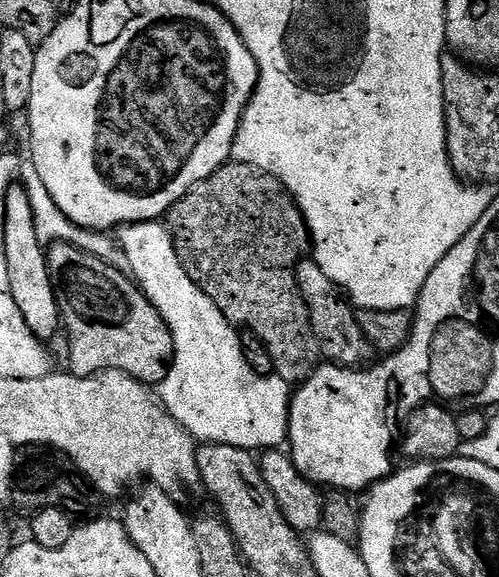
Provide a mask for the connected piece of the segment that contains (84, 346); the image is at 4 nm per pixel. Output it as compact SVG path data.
M62 241L47 248L48 276L60 306L63 330L68 330L68 363L71 374L96 375L99 371L121 371L145 385L158 385L168 375L176 350L170 329L144 292L129 276L115 271L110 265L74 249Z

